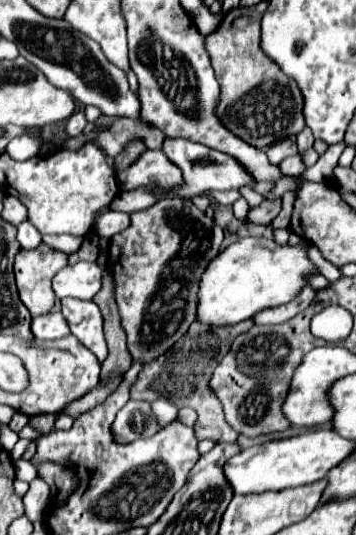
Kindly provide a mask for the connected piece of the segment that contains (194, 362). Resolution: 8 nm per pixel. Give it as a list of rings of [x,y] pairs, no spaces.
[[[252,319],[246,323],[238,323],[234,327],[204,327],[204,323],[192,323],[186,335],[170,347],[164,355],[158,359],[152,359],[150,363],[144,365],[136,385],[132,387],[132,399],[142,399],[142,401],[156,401],[160,397],[168,399],[170,403],[178,407],[192,407],[198,413],[198,421],[194,425],[198,441],[202,439],[214,439],[216,443],[234,443],[238,439],[238,433],[226,423],[222,405],[214,391],[210,389],[210,379],[216,369],[216,365],[222,361],[222,357],[230,351],[230,345],[236,335],[248,331],[252,327]]]

